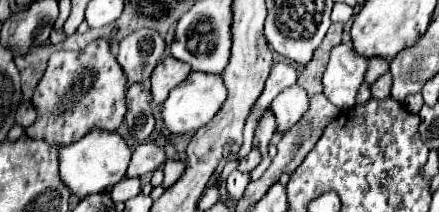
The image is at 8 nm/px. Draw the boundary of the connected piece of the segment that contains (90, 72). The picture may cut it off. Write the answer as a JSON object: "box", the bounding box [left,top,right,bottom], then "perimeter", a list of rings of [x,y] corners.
{"box":[26,38,126,146],"perimeter":[[[100,38],[76,52],[54,52],[34,90],[32,102],[38,116],[36,122],[26,128],[26,136],[66,146],[80,140],[94,126],[116,130],[124,122],[126,74],[122,74],[110,44]]]}

